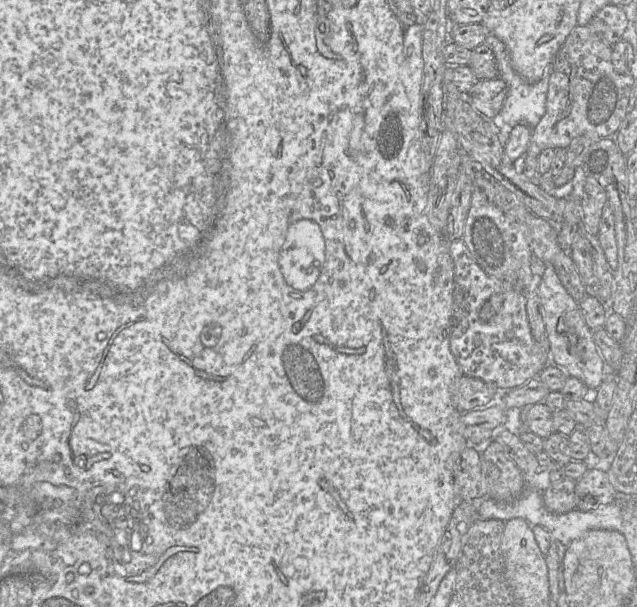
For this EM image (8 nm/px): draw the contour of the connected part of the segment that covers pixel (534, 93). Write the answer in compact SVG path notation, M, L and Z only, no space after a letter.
M488 34L484 44L491 48L495 56L499 71L498 78L502 79L508 87L506 99L499 113L500 120L512 128L520 123L524 123L532 129L535 128L546 112L547 93L553 72L553 64L545 70L543 77L538 82L529 83L515 71L505 44L498 37L494 34Z

